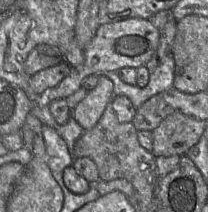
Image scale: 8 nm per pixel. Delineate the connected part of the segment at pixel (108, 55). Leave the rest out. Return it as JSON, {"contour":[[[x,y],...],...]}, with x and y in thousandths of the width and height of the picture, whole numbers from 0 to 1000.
{"contour":[[[611,90],[582,104],[481,118],[457,175],[399,231],[404,302],[337,316],[341,335],[274,406],[231,420],[192,458],[221,476],[317,467],[394,410],[399,377],[447,349],[567,340],[596,321],[697,316],[745,255],[764,208],[764,146],[712,90]]]}

